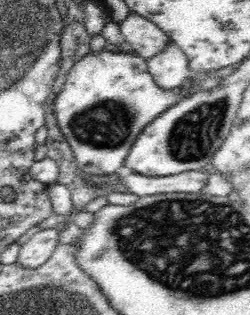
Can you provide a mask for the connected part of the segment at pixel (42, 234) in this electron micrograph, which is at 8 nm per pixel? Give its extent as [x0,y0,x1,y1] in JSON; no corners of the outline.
[18,227,62,265]

